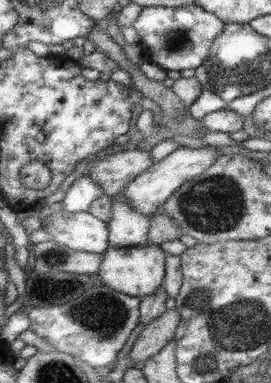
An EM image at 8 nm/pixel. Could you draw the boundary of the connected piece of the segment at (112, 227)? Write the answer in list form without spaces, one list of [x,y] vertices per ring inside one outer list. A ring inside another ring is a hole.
[[[116,193],[110,199],[110,219],[106,222],[108,234],[108,244],[112,247],[130,247],[141,245],[143,240],[149,239],[147,232],[150,222],[147,215],[141,214],[135,210],[125,199],[121,193]]]

